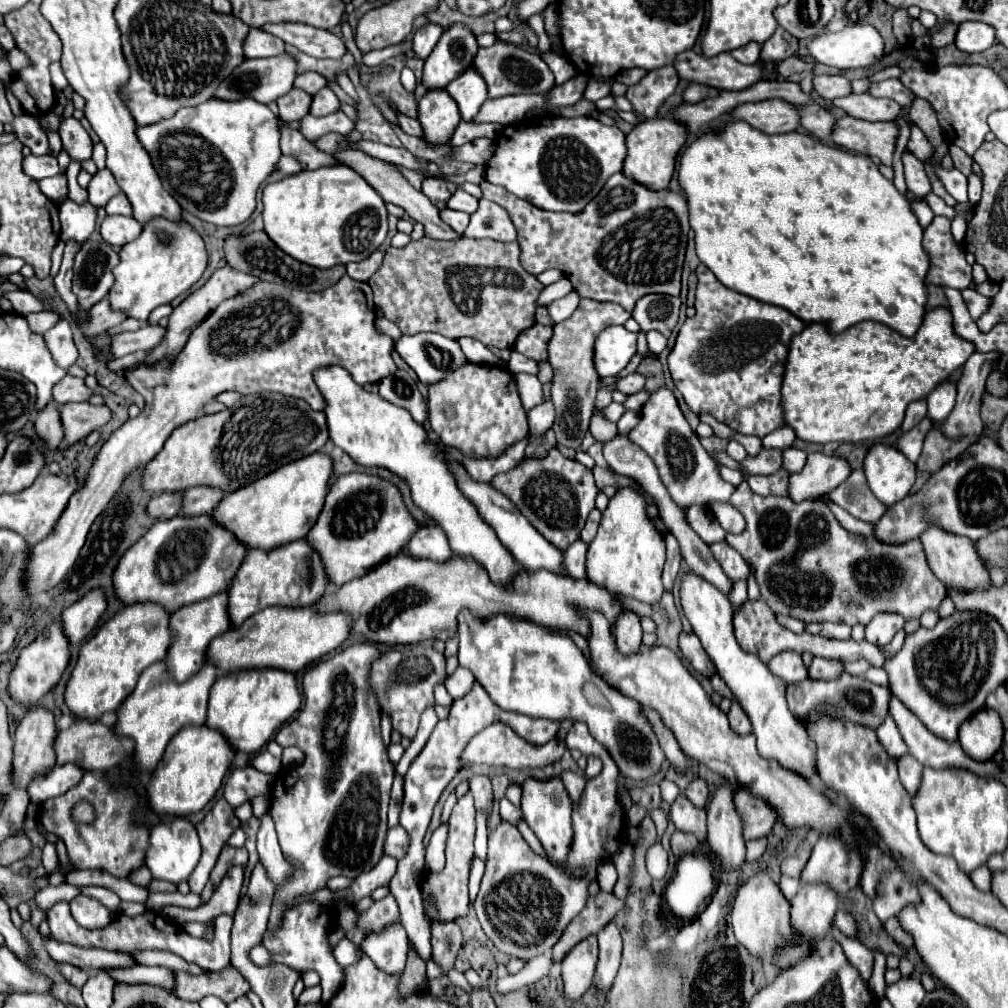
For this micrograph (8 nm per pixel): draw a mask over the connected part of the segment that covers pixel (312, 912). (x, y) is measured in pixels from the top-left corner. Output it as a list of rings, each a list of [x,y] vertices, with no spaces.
[[[316,900],[300,902],[300,906],[294,906],[290,912],[286,912],[280,930],[270,938],[266,938],[266,948],[272,952],[274,962],[286,964],[298,972],[316,970],[320,974],[322,1001],[329,1002],[344,984],[344,968],[336,962],[334,950],[330,948],[332,922],[320,922],[322,912],[324,912],[324,906]]]

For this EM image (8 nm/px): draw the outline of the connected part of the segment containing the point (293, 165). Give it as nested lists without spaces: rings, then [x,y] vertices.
[[[282,156],[280,160],[278,160],[278,164],[276,164],[276,172],[280,172],[280,174],[296,174],[296,172],[300,172],[302,168],[300,168],[300,164],[294,160],[294,158],[288,158],[288,156]]]

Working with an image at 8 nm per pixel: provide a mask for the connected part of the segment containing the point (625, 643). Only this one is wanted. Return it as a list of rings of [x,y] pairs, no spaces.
[[[626,610],[618,616],[616,622],[616,644],[618,650],[630,654],[630,652],[638,652],[640,650],[640,642],[642,642],[642,626],[640,626],[640,614],[634,610]]]

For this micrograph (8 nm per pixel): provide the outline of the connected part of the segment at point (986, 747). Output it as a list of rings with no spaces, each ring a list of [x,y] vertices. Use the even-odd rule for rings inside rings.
[[[982,708],[974,716],[962,722],[958,730],[958,742],[964,752],[976,760],[988,760],[1002,746],[1004,728],[998,712],[992,708]]]

